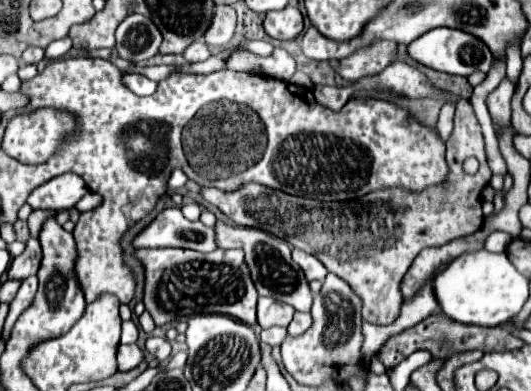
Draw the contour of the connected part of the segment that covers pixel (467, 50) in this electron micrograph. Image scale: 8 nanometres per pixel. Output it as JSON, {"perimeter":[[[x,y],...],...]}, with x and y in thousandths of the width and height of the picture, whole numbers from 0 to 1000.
{"perimeter":[[[823,69],[823,74],[797,84],[793,95],[785,95],[766,120],[766,130],[782,156],[789,156],[789,161],[797,161],[819,182],[834,182],[834,187],[849,187],[849,192],[872,192],[872,197],[887,192],[891,182],[917,187],[928,166],[928,141],[906,100],[898,100],[887,84],[872,84],[864,74],[846,74],[846,69]]]}

